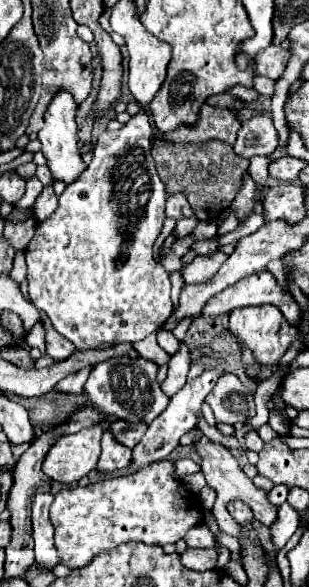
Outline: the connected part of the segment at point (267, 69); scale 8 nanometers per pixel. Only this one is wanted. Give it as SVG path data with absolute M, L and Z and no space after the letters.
M269 45L257 55L257 73L269 79L279 79L289 59L289 49L281 45Z

